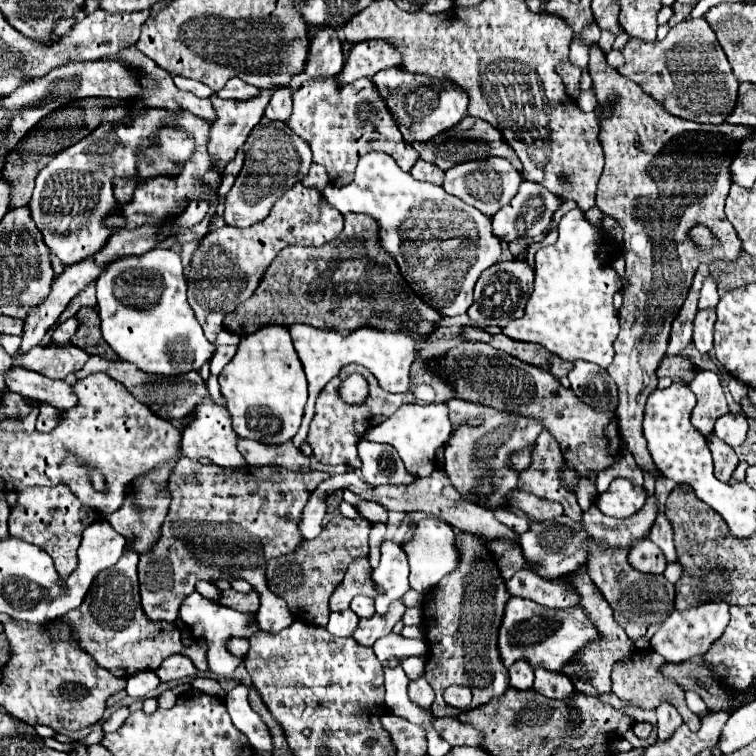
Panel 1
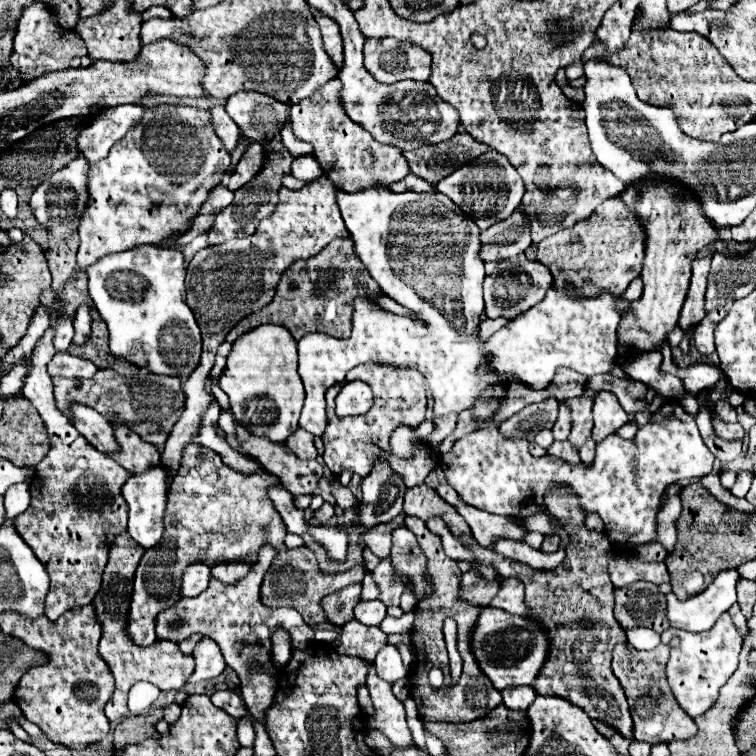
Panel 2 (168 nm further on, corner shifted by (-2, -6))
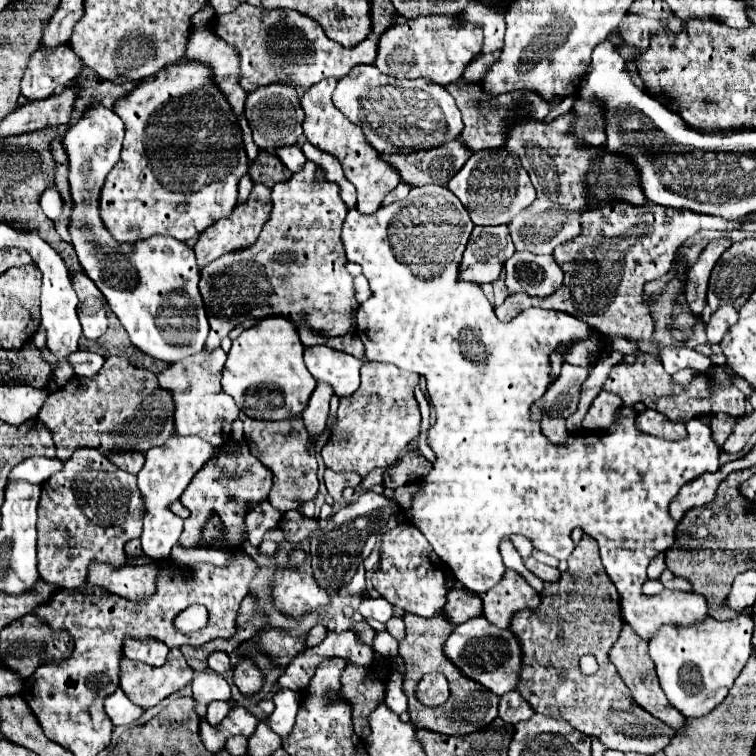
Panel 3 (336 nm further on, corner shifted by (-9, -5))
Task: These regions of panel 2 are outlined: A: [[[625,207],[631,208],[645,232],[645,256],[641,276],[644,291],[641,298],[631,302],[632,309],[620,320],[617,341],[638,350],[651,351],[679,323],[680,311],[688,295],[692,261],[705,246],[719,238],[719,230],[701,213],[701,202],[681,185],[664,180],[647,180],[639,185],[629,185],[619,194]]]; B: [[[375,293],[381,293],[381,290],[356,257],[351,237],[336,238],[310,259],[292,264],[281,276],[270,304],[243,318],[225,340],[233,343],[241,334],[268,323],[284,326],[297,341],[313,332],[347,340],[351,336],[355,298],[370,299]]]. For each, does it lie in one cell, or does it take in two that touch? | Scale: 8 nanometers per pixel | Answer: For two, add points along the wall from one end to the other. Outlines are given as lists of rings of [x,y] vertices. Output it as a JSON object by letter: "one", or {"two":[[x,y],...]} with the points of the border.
{"A":"one","B":"one"}

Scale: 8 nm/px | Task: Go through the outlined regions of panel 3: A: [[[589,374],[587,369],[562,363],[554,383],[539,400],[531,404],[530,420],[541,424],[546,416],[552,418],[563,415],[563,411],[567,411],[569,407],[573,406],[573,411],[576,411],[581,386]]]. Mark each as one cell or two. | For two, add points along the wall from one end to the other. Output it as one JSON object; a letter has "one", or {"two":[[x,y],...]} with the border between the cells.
{"A":"one"}

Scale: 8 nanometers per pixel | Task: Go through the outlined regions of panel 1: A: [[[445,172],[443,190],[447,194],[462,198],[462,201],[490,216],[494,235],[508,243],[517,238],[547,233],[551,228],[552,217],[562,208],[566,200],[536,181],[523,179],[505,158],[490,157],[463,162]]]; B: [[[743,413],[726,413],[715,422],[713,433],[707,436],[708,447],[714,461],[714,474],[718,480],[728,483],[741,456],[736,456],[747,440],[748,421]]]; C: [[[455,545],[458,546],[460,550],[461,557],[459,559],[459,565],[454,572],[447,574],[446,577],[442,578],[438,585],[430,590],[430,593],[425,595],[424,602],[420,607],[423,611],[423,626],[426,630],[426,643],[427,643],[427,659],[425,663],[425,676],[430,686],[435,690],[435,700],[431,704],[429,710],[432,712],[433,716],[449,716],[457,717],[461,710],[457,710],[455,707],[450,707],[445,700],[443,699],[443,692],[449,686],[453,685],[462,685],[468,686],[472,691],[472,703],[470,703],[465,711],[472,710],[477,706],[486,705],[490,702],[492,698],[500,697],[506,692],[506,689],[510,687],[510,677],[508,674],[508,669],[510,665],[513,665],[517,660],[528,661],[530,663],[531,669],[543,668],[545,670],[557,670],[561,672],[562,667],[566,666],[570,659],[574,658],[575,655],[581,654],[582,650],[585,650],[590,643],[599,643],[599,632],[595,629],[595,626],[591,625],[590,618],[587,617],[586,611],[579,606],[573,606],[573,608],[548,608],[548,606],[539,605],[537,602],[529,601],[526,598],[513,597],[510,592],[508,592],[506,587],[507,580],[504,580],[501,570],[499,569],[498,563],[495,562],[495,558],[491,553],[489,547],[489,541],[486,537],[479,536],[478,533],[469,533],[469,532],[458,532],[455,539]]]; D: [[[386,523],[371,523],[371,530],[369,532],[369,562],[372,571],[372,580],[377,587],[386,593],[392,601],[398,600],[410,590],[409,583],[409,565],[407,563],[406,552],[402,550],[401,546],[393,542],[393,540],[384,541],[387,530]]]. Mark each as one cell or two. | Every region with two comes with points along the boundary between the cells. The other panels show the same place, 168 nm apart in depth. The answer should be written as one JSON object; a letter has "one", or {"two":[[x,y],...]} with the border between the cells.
{"A":{"two":[[523,179],[519,184],[517,192],[491,217]]},"B":{"two":[[712,433],[715,433],[737,450]]},"C":{"two":[[513,597],[505,604],[497,636],[499,656],[508,667]]},"D":{"two":[[384,541],[380,546],[379,562],[373,569]]}}

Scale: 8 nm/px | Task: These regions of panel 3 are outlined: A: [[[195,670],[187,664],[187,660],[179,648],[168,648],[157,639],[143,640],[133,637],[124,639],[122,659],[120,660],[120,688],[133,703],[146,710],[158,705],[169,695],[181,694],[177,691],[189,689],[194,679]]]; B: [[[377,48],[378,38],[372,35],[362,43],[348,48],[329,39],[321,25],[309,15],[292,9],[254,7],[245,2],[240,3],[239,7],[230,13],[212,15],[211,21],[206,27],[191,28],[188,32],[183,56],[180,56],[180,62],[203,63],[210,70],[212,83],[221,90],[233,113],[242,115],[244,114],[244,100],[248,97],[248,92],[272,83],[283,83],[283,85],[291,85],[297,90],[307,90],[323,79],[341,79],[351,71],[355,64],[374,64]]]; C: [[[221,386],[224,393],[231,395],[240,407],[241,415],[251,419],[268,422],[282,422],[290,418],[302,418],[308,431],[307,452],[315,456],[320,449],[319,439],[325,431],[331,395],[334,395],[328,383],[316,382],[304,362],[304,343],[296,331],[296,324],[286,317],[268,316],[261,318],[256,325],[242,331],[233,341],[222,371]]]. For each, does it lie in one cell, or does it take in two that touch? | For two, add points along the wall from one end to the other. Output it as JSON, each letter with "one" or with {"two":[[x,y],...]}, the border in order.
{"A":{"two":[[169,648],[161,665],[153,665],[122,656]]},"B":{"two":[[208,26],[237,55],[238,84],[248,91]]},"C":{"two":[[317,382],[309,399],[301,416]]}}

